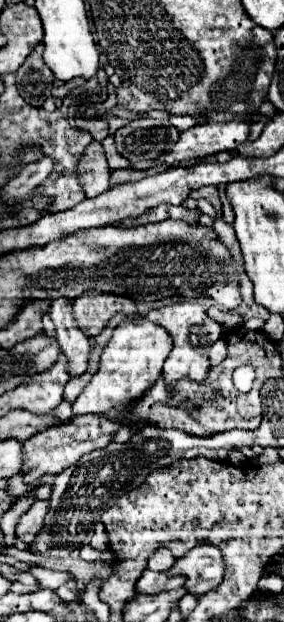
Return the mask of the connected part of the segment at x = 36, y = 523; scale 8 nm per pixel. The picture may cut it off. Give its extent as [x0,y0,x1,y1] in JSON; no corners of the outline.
[16,500,48,544]

